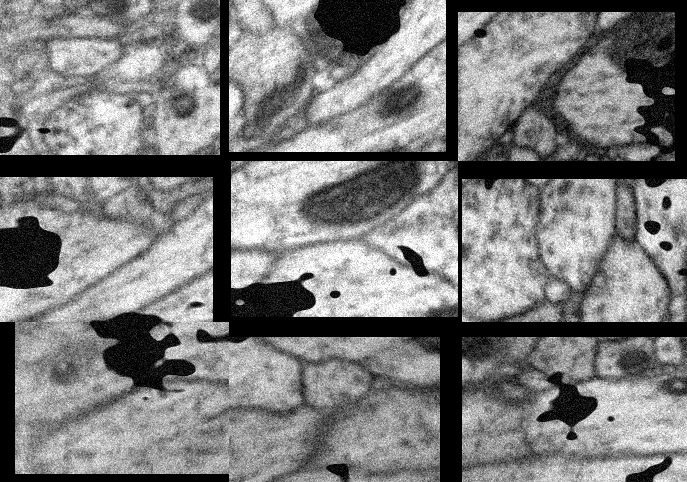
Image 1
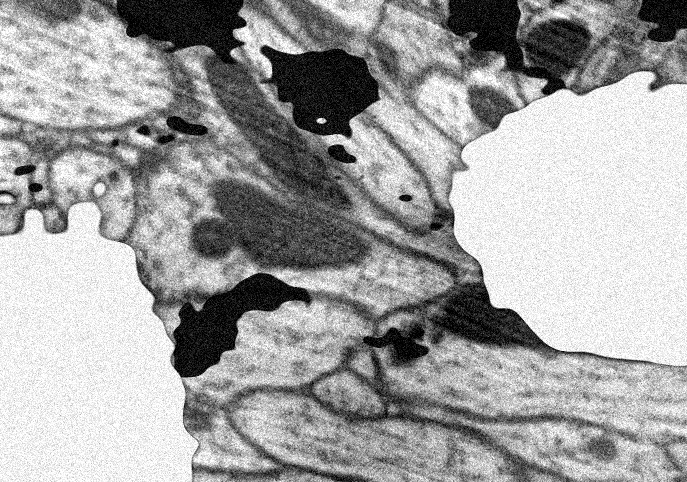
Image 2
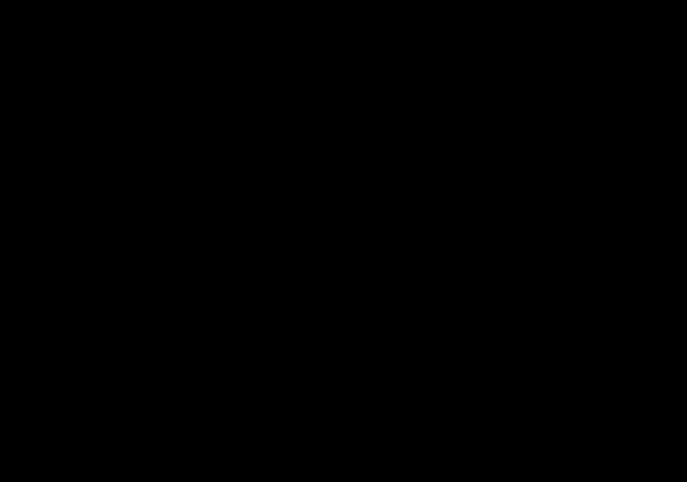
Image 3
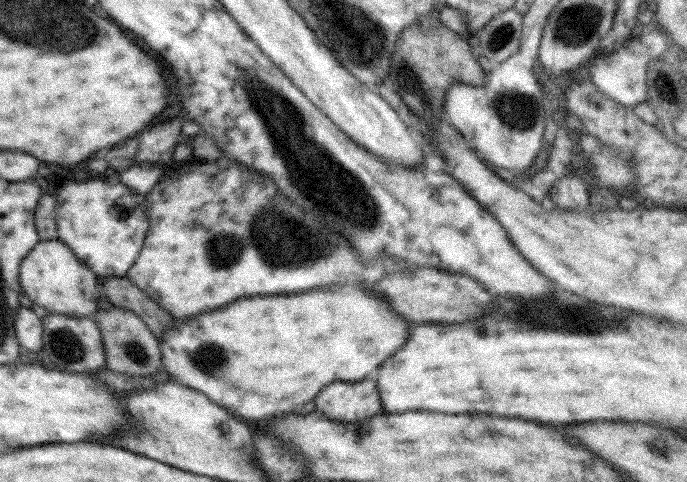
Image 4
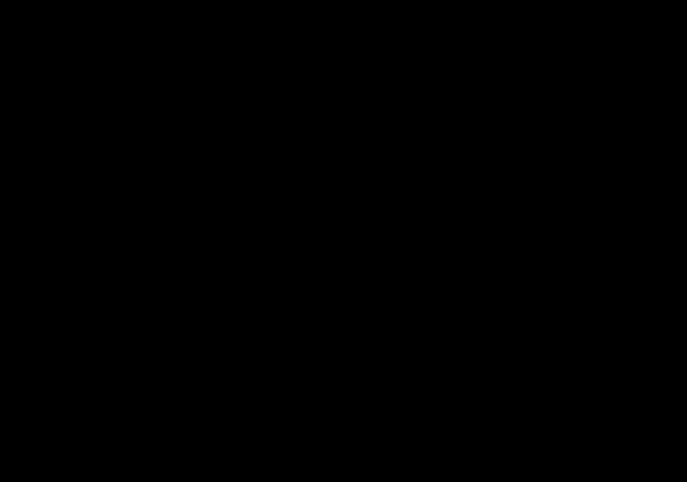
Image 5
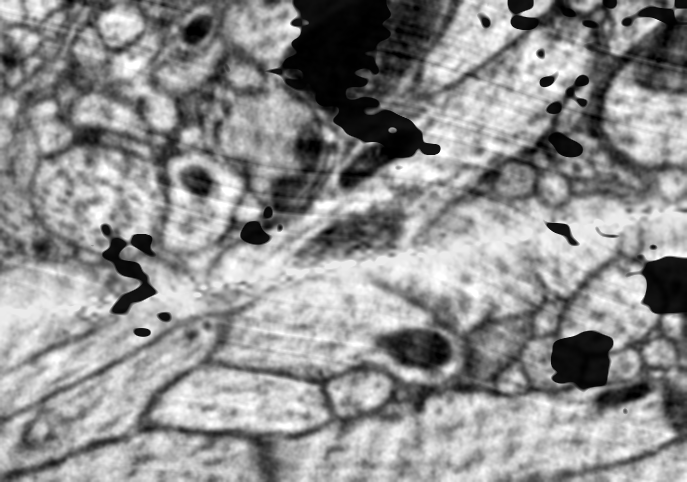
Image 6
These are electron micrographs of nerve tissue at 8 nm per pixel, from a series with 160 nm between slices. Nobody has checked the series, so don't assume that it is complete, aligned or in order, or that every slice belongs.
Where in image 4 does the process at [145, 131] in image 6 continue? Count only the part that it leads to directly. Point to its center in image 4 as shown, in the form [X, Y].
[622, 74]

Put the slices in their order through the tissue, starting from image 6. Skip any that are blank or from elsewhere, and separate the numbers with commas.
6, 1, 4, 2

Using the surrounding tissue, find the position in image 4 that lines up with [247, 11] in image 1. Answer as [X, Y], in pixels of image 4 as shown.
[455, 28]

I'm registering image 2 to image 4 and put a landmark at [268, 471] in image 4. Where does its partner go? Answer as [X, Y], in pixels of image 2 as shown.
[246, 453]

